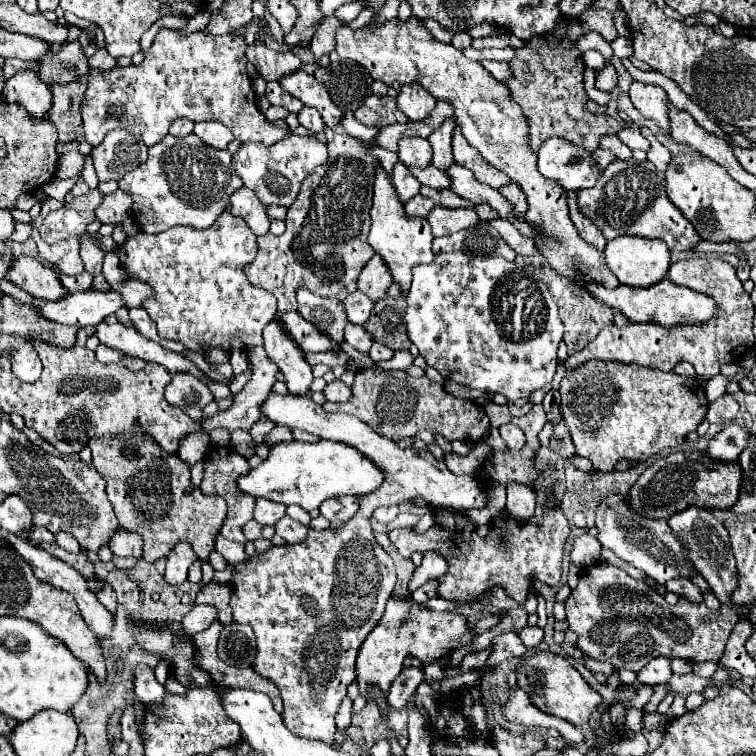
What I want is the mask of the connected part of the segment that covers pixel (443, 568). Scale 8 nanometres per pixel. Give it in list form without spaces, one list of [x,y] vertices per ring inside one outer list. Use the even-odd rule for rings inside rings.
[[[427,552],[423,556],[423,564],[411,574],[409,584],[407,584],[407,592],[415,592],[419,586],[423,586],[431,576],[441,576],[447,572],[447,560],[441,558],[437,552]]]

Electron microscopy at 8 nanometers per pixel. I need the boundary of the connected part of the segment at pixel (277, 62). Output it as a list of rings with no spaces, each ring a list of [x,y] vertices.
[[[259,38],[253,44],[253,50],[247,52],[247,60],[267,82],[283,78],[285,74],[293,74],[293,70],[301,68],[301,60],[293,52],[275,52],[267,48],[265,42]]]

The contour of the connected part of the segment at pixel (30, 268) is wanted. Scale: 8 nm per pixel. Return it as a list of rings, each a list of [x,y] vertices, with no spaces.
[[[29,256],[15,258],[9,268],[7,278],[21,290],[25,290],[31,296],[41,298],[41,300],[55,302],[55,300],[65,298],[65,294],[69,294],[53,268],[41,264],[35,258],[29,258]]]

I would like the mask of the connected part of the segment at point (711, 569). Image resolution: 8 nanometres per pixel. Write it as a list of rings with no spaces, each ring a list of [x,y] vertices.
[[[693,506],[673,514],[667,522],[673,528],[673,532],[681,538],[681,542],[689,546],[689,558],[693,558],[697,570],[701,570],[703,578],[711,584],[713,594],[719,598],[721,604],[729,606],[729,594],[733,594],[733,590],[737,588],[737,576],[735,576],[735,558],[729,546],[729,534],[725,530],[725,524],[717,520],[709,510]]]

